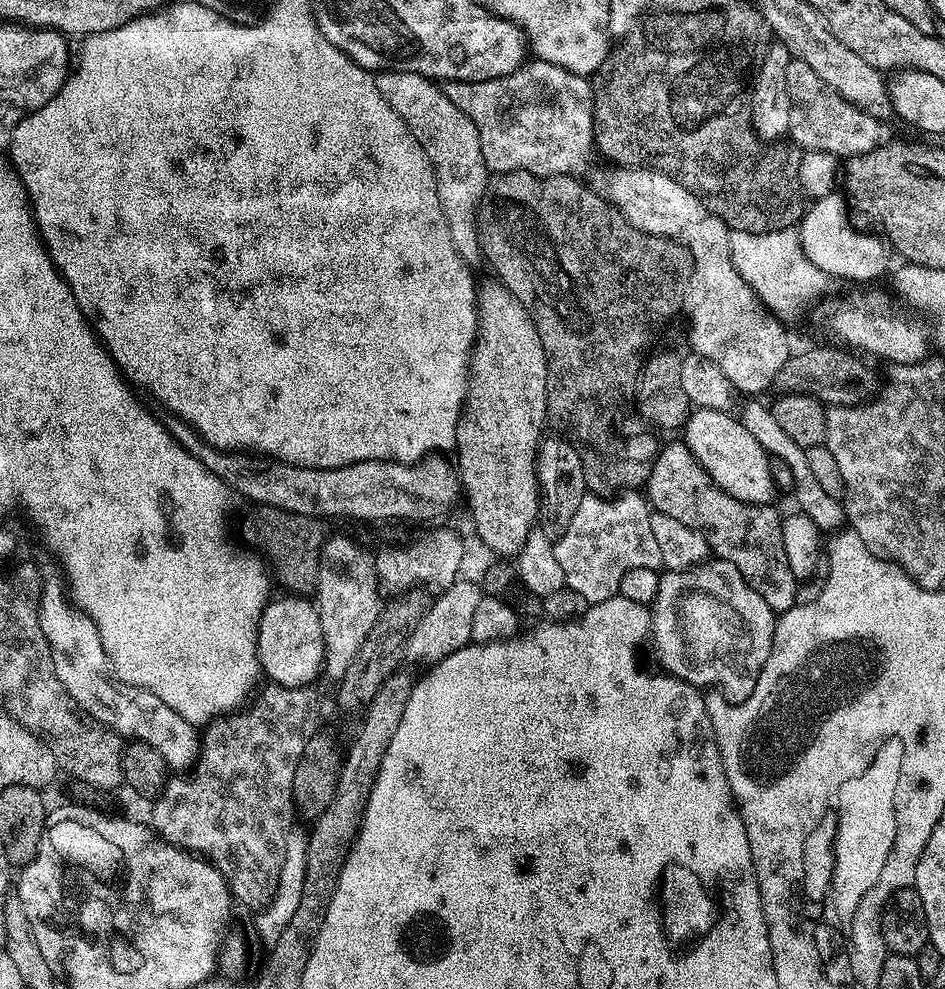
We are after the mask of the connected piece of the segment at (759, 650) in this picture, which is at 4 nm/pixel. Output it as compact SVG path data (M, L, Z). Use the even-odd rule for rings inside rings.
M709 558L692 568L680 572L668 570L661 575L658 594L650 605L650 644L656 647L656 656L669 677L694 684L701 690L719 690L736 702L747 702L756 689L758 674L764 672L766 658L772 656L777 623L777 613L766 606L762 594L742 578L738 566Z

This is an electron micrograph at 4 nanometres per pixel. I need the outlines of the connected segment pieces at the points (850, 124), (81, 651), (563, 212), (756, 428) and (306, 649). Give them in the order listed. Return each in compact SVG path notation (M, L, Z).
M794 60L786 66L786 86L790 94L791 139L801 149L810 152L829 152L837 158L861 156L885 143L885 125L860 108L854 107L846 98L842 98L806 62Z
M49 560L38 564L42 573L40 625L50 646L50 658L54 658L54 674L58 682L62 682L66 694L74 698L84 715L104 725L109 732L124 737L125 741L154 746L173 773L187 773L200 759L202 736L197 725L186 722L182 714L170 710L158 694L122 682L112 673L112 663L102 646L98 626L94 626L90 617L73 604L66 591L65 579Z
M497 172L489 179L480 199L480 209L476 212L476 232L480 236L480 251L483 259L488 259L489 266L496 271L495 279L505 284L514 294L514 298L522 302L522 306L536 324L538 338L542 342L542 350L546 354L548 363L548 420L551 427L553 424L560 431L557 433L575 446L578 458L584 467L585 485L596 494L616 494L621 490L643 489L650 478L658 443L656 444L655 438L650 433L644 432L646 421L634 410L636 385L640 382L640 373L650 352L648 347L655 342L656 335L671 322L672 315L683 309L684 295L692 277L692 255L688 245L678 240L638 230L611 202L599 191L597 192L591 192L586 185L579 184L572 174L535 176L529 172Z
M748 404L744 408L744 413L739 413L738 419L744 423L746 430L750 430L750 434L754 434L754 438L758 438L758 442L764 447L769 457L777 456L786 462L786 466L790 466L791 487L796 487L796 504L795 507L799 511L806 514L806 518L810 518L810 522L814 522L814 526L818 526L821 533L836 534L841 531L840 527L845 527L846 517L844 515L843 503L834 498L830 498L830 494L826 494L826 490L822 490L822 485L814 479L810 466L806 462L806 454L802 446L798 446L798 442L793 442L782 431L782 426L778 426L771 407L765 404Z
M296 594L288 595L292 596L284 596L281 600L269 599L260 616L256 645L263 675L271 683L287 688L304 688L316 675L321 675L324 667L324 635L315 603L311 599L299 600Z

